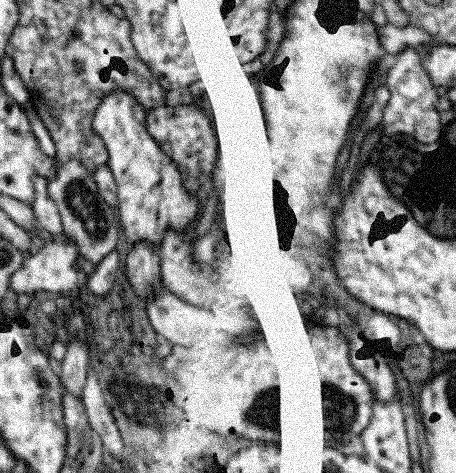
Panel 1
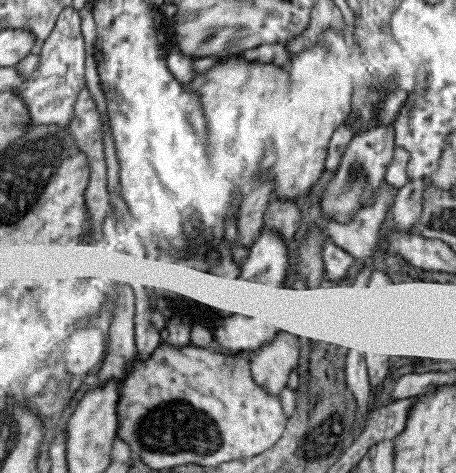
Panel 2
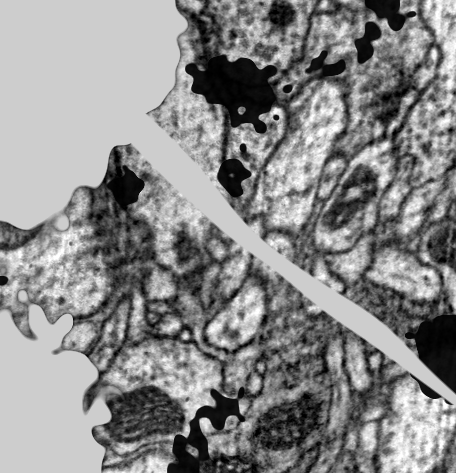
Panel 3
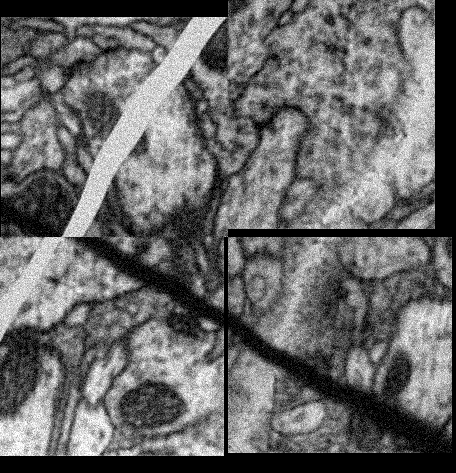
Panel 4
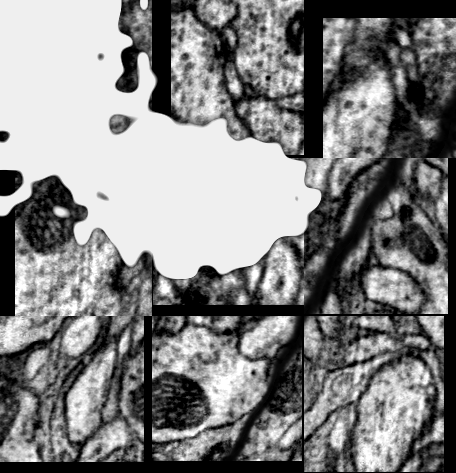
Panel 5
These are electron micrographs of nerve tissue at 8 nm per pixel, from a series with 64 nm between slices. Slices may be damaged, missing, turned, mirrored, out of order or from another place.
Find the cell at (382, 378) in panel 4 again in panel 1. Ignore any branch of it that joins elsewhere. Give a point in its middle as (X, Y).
(18, 390)

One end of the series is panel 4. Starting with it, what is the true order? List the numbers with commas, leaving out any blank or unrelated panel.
4, 1, 3, 2, 5

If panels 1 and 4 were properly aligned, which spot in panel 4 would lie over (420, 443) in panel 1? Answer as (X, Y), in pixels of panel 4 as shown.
(58, 432)

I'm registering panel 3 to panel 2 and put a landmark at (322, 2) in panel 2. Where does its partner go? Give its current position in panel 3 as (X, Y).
(324, 25)

